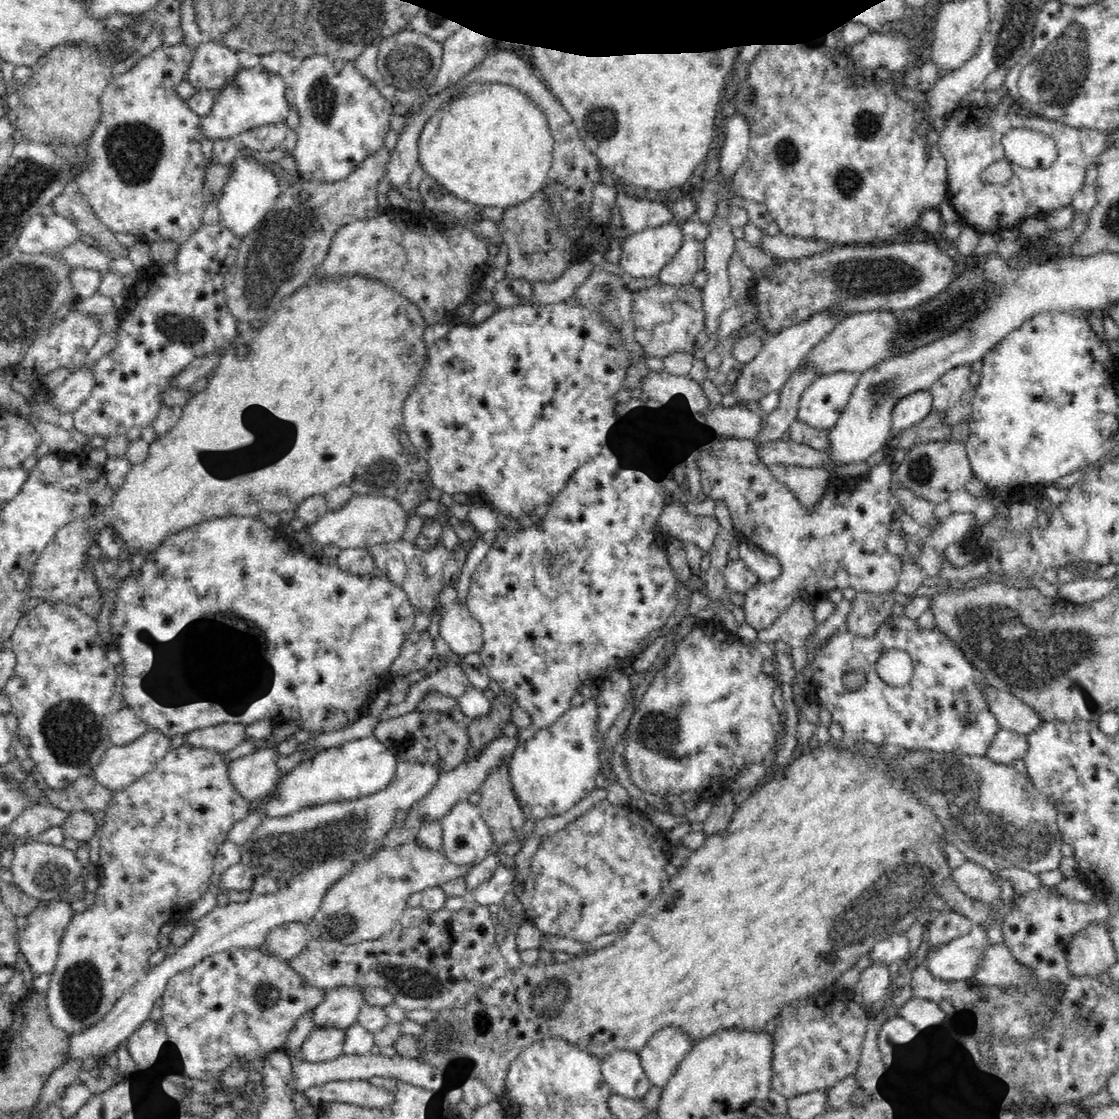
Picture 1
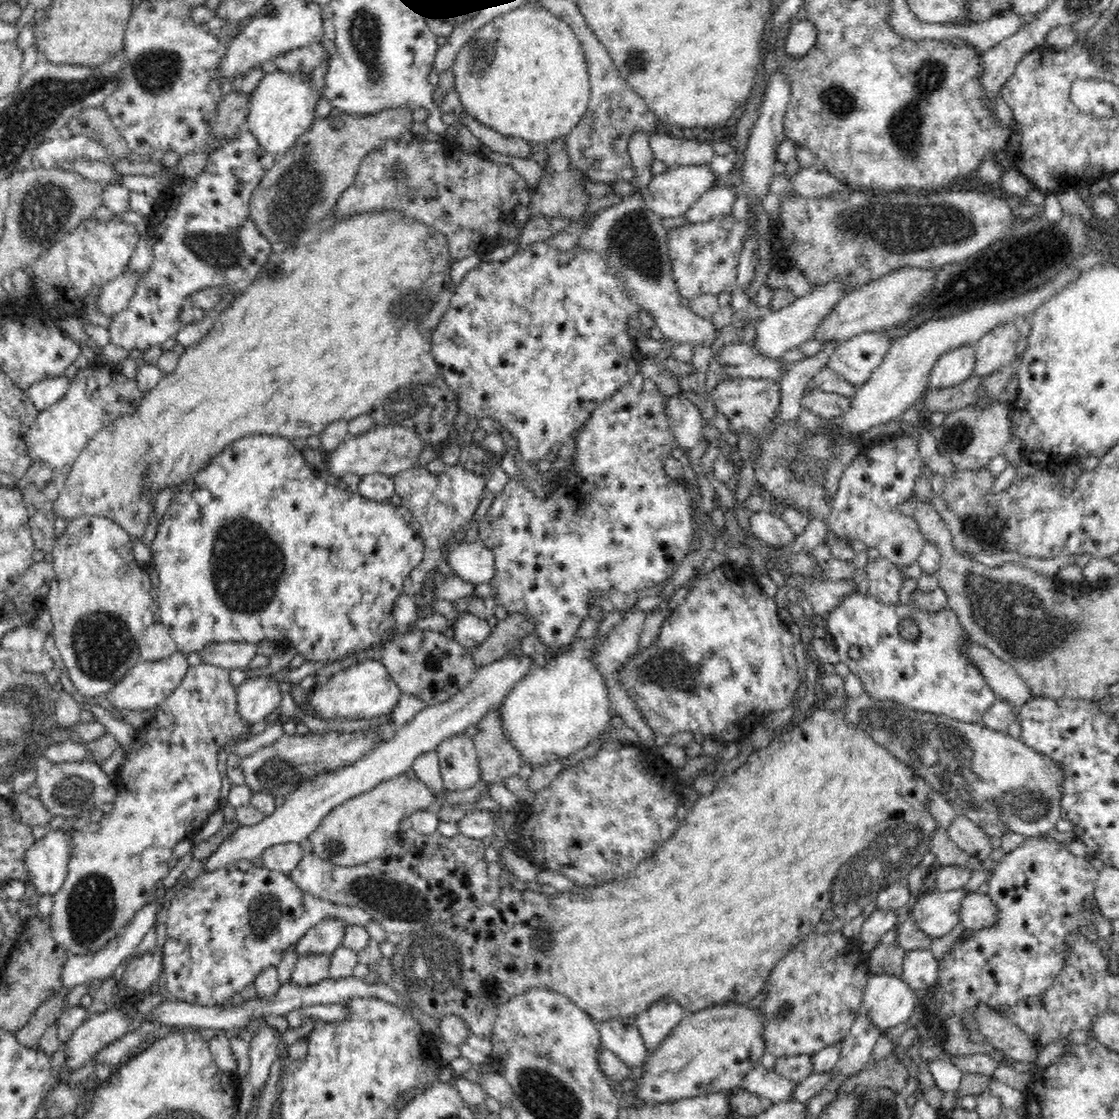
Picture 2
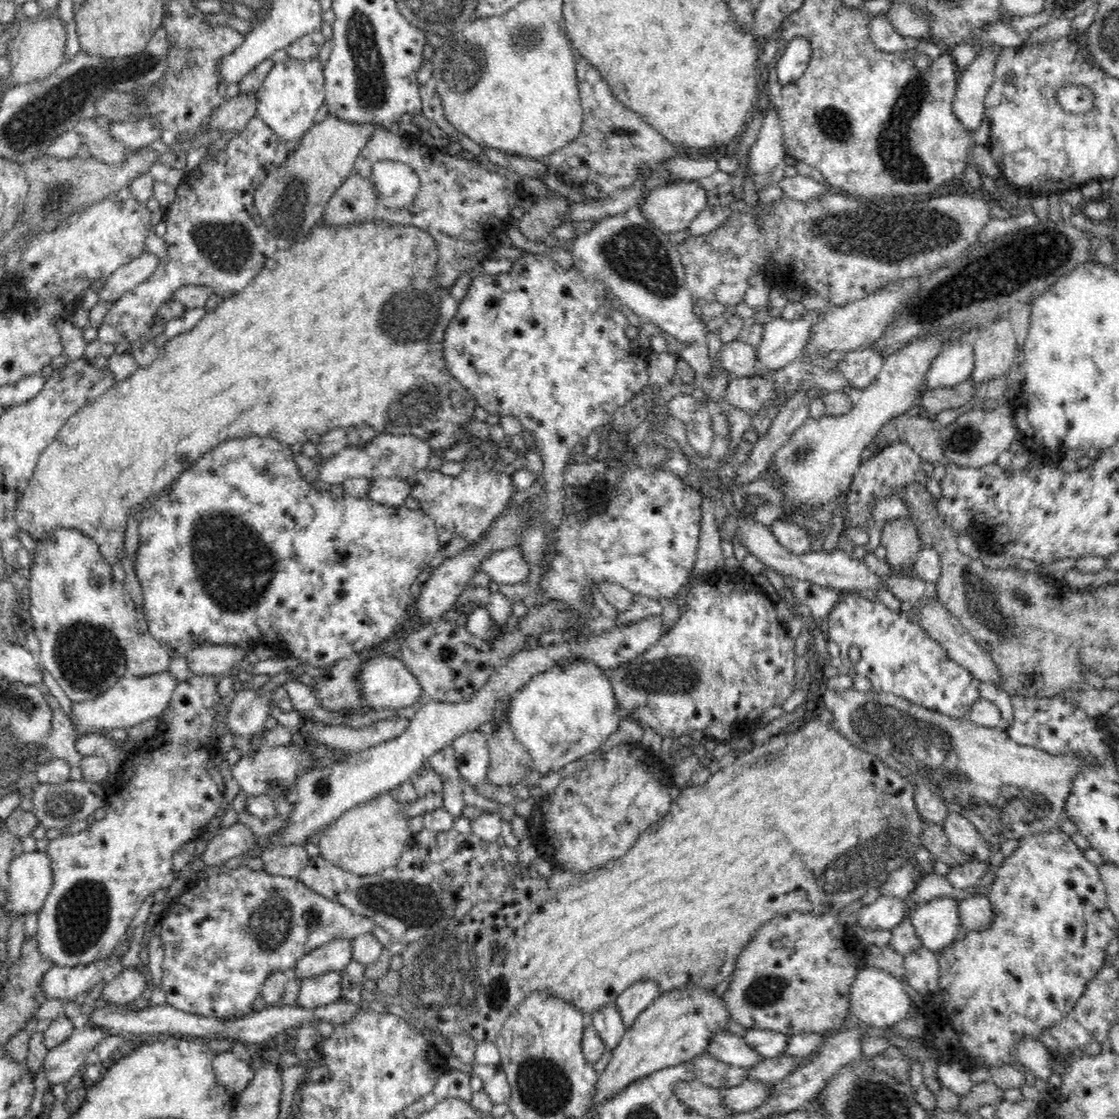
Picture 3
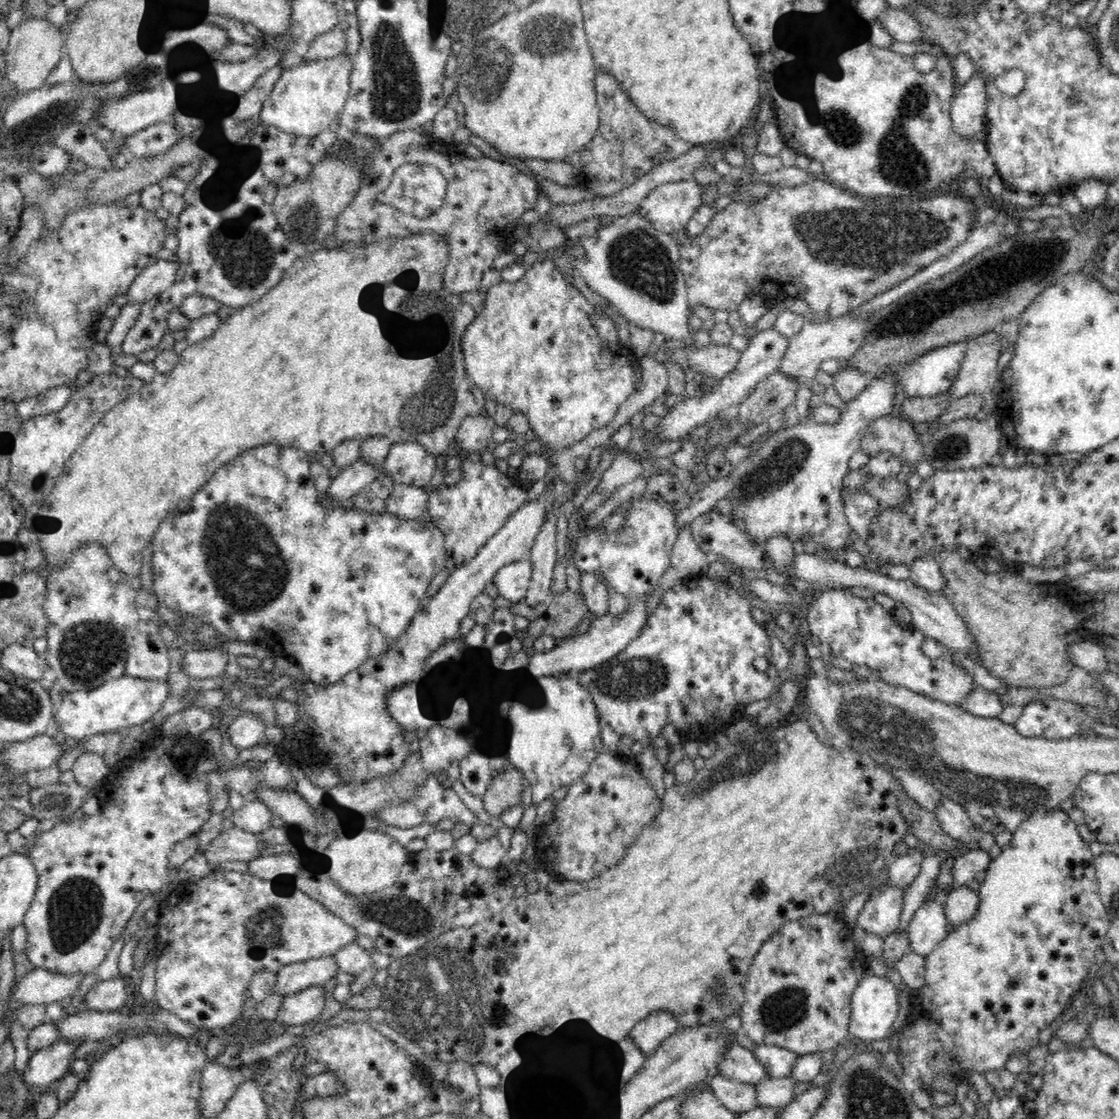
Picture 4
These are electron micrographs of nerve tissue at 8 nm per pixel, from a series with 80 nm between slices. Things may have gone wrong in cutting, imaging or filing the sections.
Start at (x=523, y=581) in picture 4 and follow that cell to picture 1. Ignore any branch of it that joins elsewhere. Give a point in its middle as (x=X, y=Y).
(x=464, y=634)

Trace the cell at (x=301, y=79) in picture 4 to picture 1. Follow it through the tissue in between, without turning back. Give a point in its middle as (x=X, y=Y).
(x=252, y=190)

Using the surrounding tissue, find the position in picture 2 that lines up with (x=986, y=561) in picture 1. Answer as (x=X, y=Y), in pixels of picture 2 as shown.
(x=1008, y=533)

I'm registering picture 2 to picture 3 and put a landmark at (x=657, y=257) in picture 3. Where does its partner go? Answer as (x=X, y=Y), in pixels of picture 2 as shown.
(x=653, y=248)

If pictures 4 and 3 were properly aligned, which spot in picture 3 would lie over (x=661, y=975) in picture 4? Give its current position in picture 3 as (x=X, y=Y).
(x=647, y=955)

